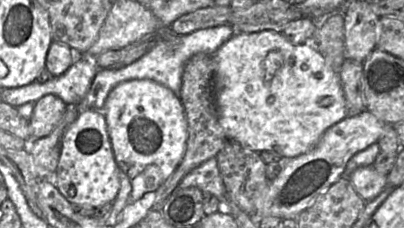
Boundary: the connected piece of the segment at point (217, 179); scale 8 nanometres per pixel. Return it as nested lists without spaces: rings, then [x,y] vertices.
[[[216,157],[205,161],[188,173],[177,188],[185,189],[189,187],[197,187],[203,194],[211,194],[218,198],[221,203],[227,202],[225,199],[226,189],[223,184]]]

